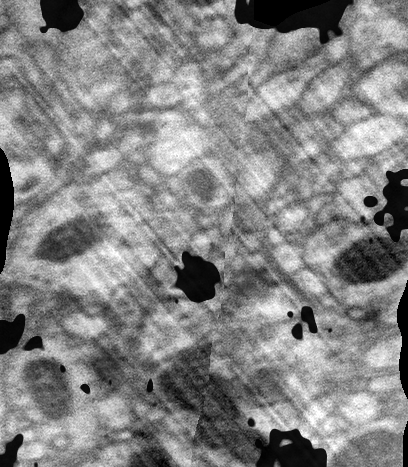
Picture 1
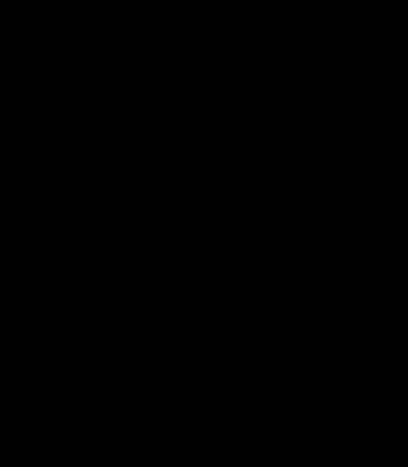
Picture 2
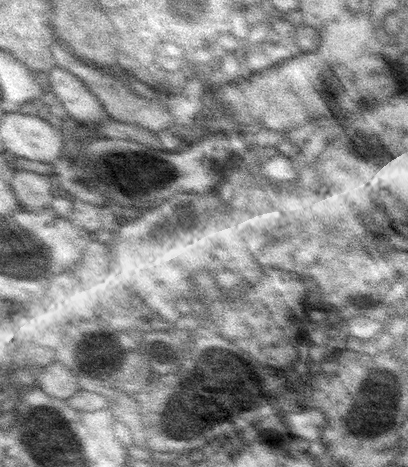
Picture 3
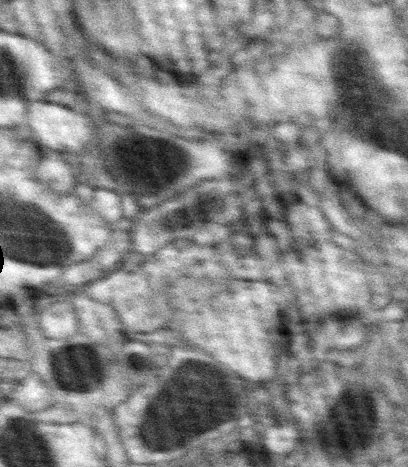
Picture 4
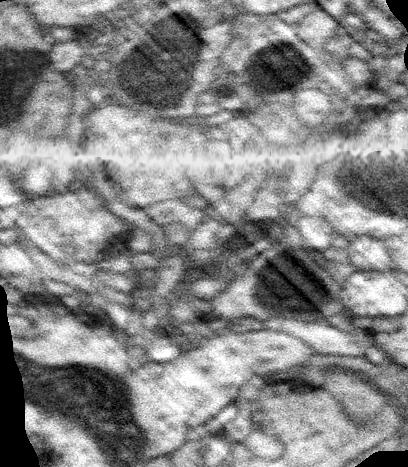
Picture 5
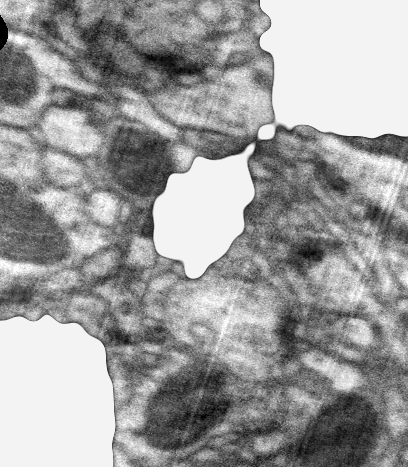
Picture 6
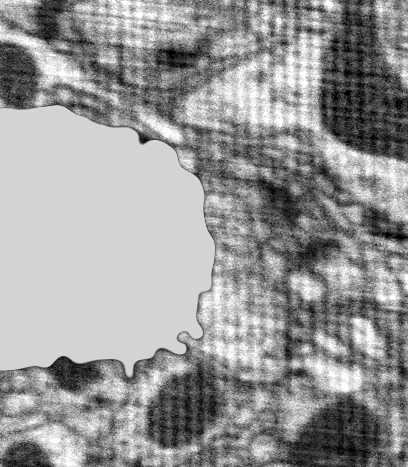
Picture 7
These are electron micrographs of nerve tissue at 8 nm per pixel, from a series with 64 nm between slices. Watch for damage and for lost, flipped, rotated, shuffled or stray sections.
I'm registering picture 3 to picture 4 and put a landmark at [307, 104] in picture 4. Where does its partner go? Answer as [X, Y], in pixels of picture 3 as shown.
[285, 116]

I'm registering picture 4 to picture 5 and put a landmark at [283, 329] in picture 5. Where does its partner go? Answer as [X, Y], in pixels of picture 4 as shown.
[163, 122]

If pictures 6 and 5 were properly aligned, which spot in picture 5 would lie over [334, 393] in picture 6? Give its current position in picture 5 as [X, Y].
[26, 118]

